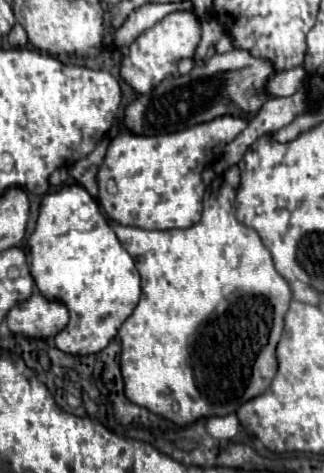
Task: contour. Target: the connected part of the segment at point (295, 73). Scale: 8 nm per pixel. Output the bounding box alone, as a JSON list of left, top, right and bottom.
[266,67,306,97]

